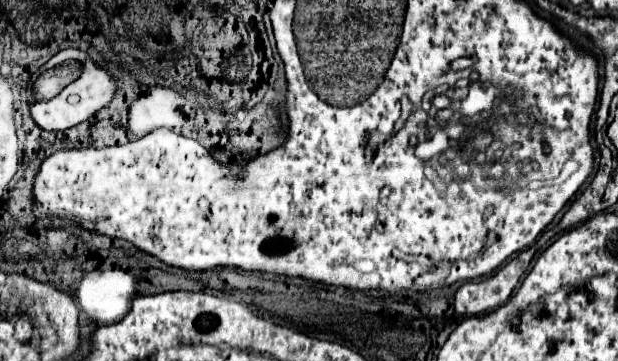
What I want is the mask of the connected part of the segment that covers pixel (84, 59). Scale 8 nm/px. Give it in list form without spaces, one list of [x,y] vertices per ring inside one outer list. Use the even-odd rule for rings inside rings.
[[[67,48],[67,50],[61,50],[59,54],[55,54],[47,64],[43,64],[43,66],[35,72],[33,80],[35,80],[41,72],[45,72],[45,70],[49,70],[49,68],[55,68],[57,64],[61,64],[61,62],[65,62],[65,60],[79,60],[79,62],[83,64],[83,74],[81,74],[75,82],[71,82],[69,86],[65,86],[55,98],[51,98],[51,100],[39,100],[39,102],[31,104],[31,116],[33,116],[33,120],[35,120],[41,128],[45,128],[45,130],[67,130],[67,128],[71,128],[71,126],[77,126],[77,124],[89,120],[91,116],[95,116],[97,110],[109,106],[109,104],[113,102],[117,90],[119,90],[117,78],[113,78],[105,68],[97,66],[97,64],[87,56],[87,52],[81,52],[81,50],[77,50],[77,48]]]

